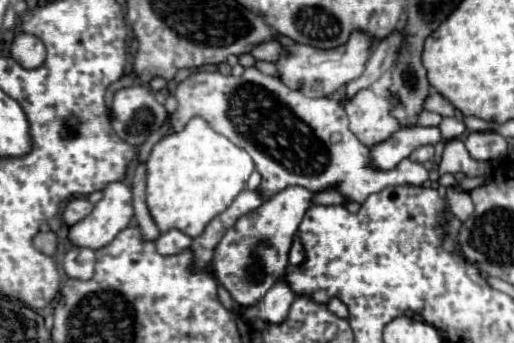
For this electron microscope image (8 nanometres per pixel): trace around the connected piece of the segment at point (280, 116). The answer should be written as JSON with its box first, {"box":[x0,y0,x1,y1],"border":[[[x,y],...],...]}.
{"box":[170,68,428,204],"border":[[[246,68],[246,72],[240,78],[222,76],[220,72],[192,74],[190,78],[178,84],[174,96],[178,100],[178,110],[170,116],[172,128],[182,130],[188,124],[188,120],[192,120],[194,116],[202,116],[204,120],[208,120],[208,124],[216,132],[220,132],[222,136],[226,136],[230,142],[234,142],[252,156],[254,166],[262,176],[260,190],[264,190],[264,200],[276,194],[276,190],[284,190],[286,186],[304,186],[312,192],[334,188],[344,196],[346,204],[348,202],[362,204],[370,194],[380,192],[386,186],[402,186],[402,184],[422,186],[428,180],[428,170],[422,164],[412,162],[410,158],[404,158],[392,170],[380,170],[372,166],[370,148],[364,146],[348,130],[348,116],[334,98],[308,98],[300,90],[290,90],[288,86],[284,86],[280,78],[262,74],[258,68]]]}

